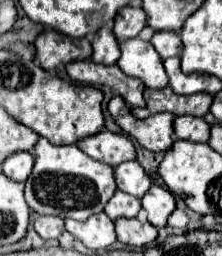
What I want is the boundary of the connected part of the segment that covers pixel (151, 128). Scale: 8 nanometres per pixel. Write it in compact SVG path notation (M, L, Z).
M113 98L109 102L109 114L115 118L115 122L123 128L123 132L127 132L129 136L133 136L143 148L151 150L151 152L167 152L173 146L173 114L169 112L161 112L161 114L153 114L145 120L137 120L127 106L123 104L121 98Z

